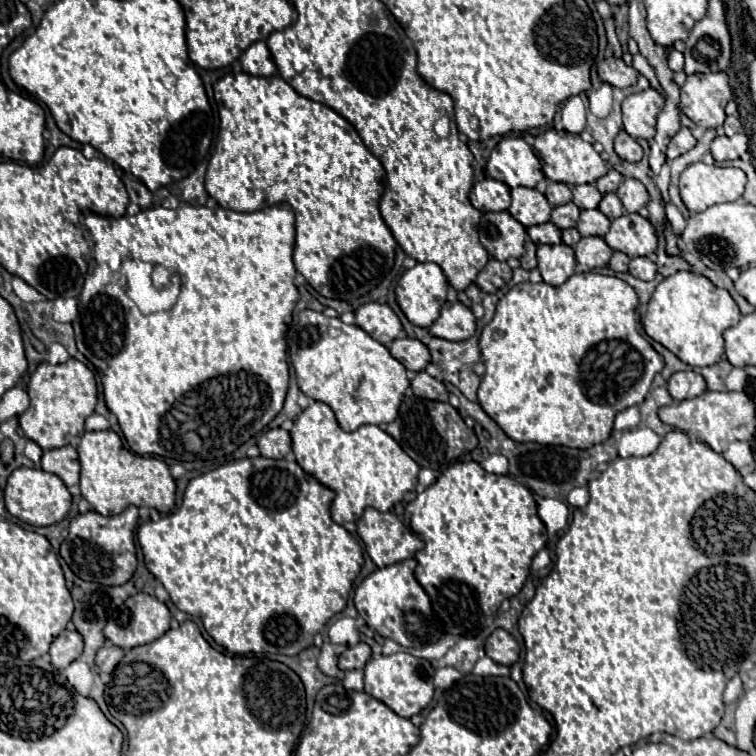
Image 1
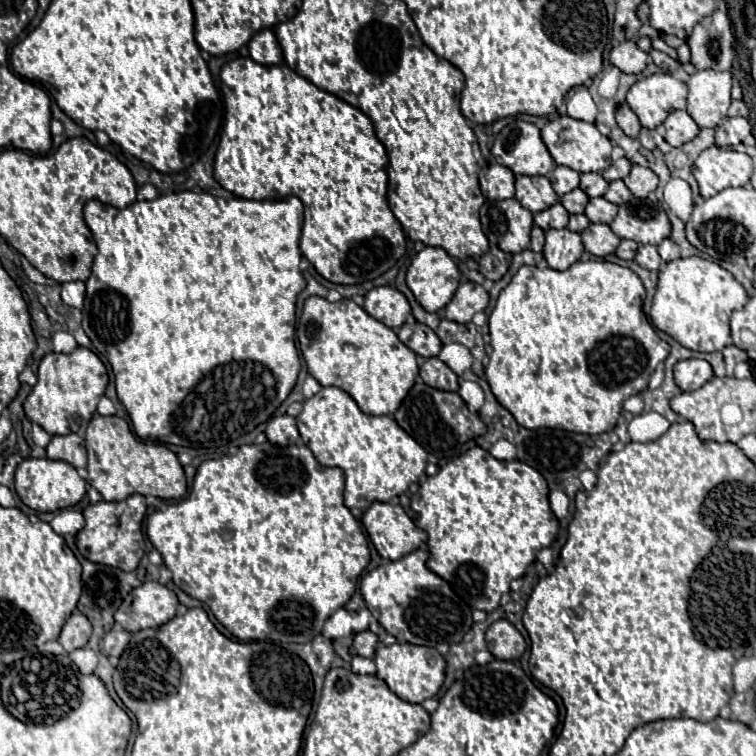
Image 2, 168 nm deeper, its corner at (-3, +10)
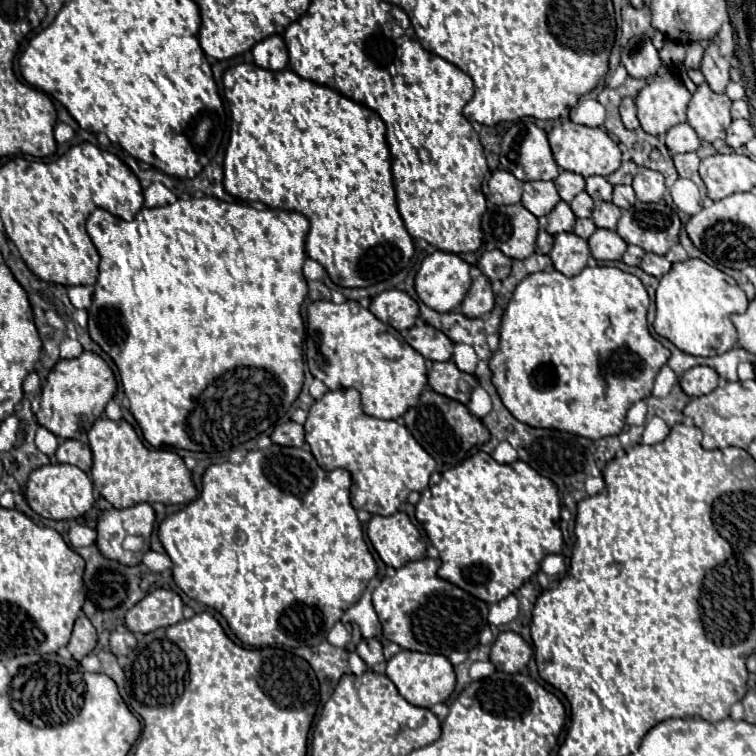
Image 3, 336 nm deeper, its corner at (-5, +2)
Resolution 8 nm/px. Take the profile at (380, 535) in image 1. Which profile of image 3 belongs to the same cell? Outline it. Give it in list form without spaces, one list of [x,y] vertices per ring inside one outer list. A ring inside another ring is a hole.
[[[406,512],[372,516],[368,522],[368,538],[382,562],[392,568],[402,568],[426,556],[426,542]]]

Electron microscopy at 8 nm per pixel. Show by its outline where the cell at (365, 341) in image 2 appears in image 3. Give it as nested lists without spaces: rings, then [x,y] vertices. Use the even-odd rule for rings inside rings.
[[[312,302],[306,308],[306,362],[310,374],[322,380],[330,390],[354,388],[362,396],[362,410],[368,416],[396,420],[408,408],[416,406],[426,386],[426,362],[406,344],[398,330],[380,322],[358,302],[344,304]]]

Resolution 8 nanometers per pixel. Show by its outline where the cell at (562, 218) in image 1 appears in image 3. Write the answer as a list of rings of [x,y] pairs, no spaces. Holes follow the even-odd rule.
[[[580,192],[580,194],[570,202],[570,208],[572,208],[572,212],[574,212],[576,218],[590,218],[590,216],[592,216],[594,202],[592,202],[592,198],[590,198],[586,192]]]

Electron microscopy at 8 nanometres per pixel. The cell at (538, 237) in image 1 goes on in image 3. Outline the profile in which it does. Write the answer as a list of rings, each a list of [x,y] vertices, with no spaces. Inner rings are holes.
[[[558,202],[556,208],[552,212],[548,212],[546,216],[538,218],[540,228],[546,230],[548,234],[558,234],[558,232],[572,232],[576,216],[572,214],[570,206],[566,202]]]

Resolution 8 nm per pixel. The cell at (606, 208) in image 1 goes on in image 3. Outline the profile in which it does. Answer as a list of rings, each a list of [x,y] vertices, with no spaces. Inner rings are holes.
[[[614,186],[614,198],[612,202],[618,206],[618,208],[628,208],[636,202],[636,194],[632,190],[632,186]]]

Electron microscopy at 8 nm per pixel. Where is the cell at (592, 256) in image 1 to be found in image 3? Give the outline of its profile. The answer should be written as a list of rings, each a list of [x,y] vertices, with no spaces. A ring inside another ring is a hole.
[[[598,228],[590,238],[588,238],[588,246],[592,256],[598,262],[608,262],[608,260],[620,260],[622,254],[626,252],[626,242],[614,232],[614,230],[606,230],[606,228]]]

